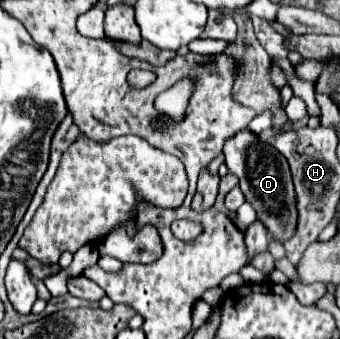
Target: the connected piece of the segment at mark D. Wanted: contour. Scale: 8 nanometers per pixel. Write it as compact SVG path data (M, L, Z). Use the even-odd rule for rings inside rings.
M240 131L232 139L228 139L224 145L224 157L228 171L240 179L240 189L246 201L254 207L258 221L264 223L272 239L274 241L290 239L290 235L294 235L296 231L298 211L296 211L296 191L288 169L288 161L274 147L268 147L250 131ZM248 153L250 153L250 169L248 169Z

